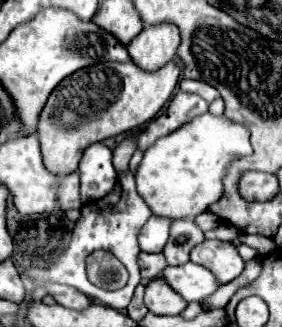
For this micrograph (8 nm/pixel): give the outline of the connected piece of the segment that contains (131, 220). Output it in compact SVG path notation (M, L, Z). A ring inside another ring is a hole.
M132 171L120 173L118 181L116 181L116 187L112 189L110 195L106 195L104 199L100 199L96 203L86 203L86 205L80 207L80 219L74 223L68 251L60 257L60 261L56 265L52 265L50 269L46 269L46 271L42 271L42 269L30 269L30 271L26 271L28 279L34 281L36 287L40 287L46 281L70 285L70 287L76 287L78 291L82 291L82 293L86 293L86 295L102 301L108 307L114 307L114 309L120 309L120 311L126 309L128 303L130 303L130 299L132 299L132 293L134 293L136 285L140 283L140 271L138 271L138 253L140 253L138 233L140 233L140 227L150 219L150 215L152 213L148 211L146 203L136 193ZM94 249L106 249L106 251L114 253L114 257L118 257L124 263L124 267L128 269L130 277L128 277L128 283L122 289L118 289L118 291L106 291L106 289L100 289L96 285L90 285L90 281L86 279L84 261L86 261L86 257Z

